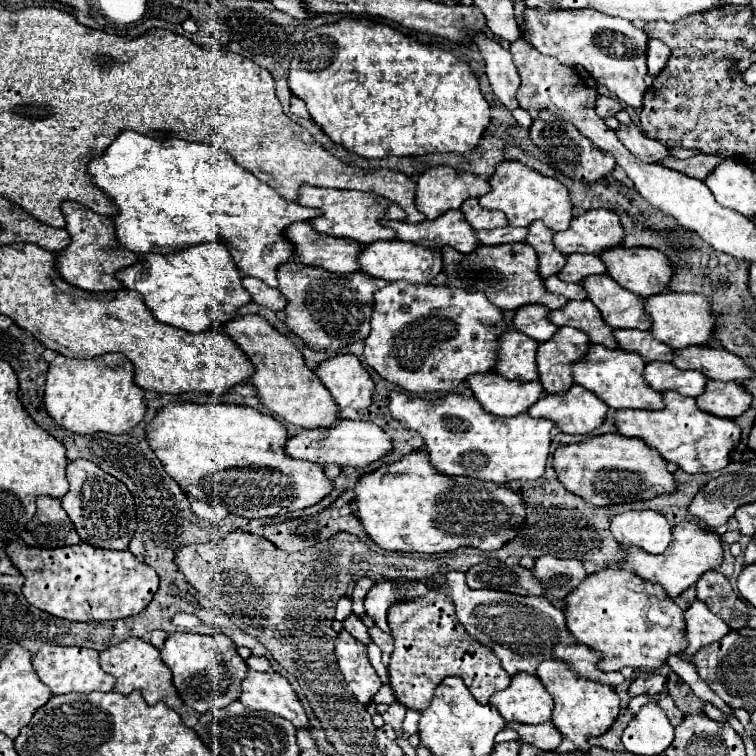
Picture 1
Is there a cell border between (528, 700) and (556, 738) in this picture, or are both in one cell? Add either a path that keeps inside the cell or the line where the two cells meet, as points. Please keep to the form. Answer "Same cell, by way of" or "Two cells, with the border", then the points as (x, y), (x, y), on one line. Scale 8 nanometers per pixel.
Two cells, with the border (505, 721), (513, 721), (513, 723), (522, 723), (529, 725), (543, 724), (544, 722), (551, 721)

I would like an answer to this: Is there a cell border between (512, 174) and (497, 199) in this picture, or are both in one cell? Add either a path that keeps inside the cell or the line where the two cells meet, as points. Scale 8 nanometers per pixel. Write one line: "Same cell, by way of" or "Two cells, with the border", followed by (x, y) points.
Same cell, by way of (504, 185)

